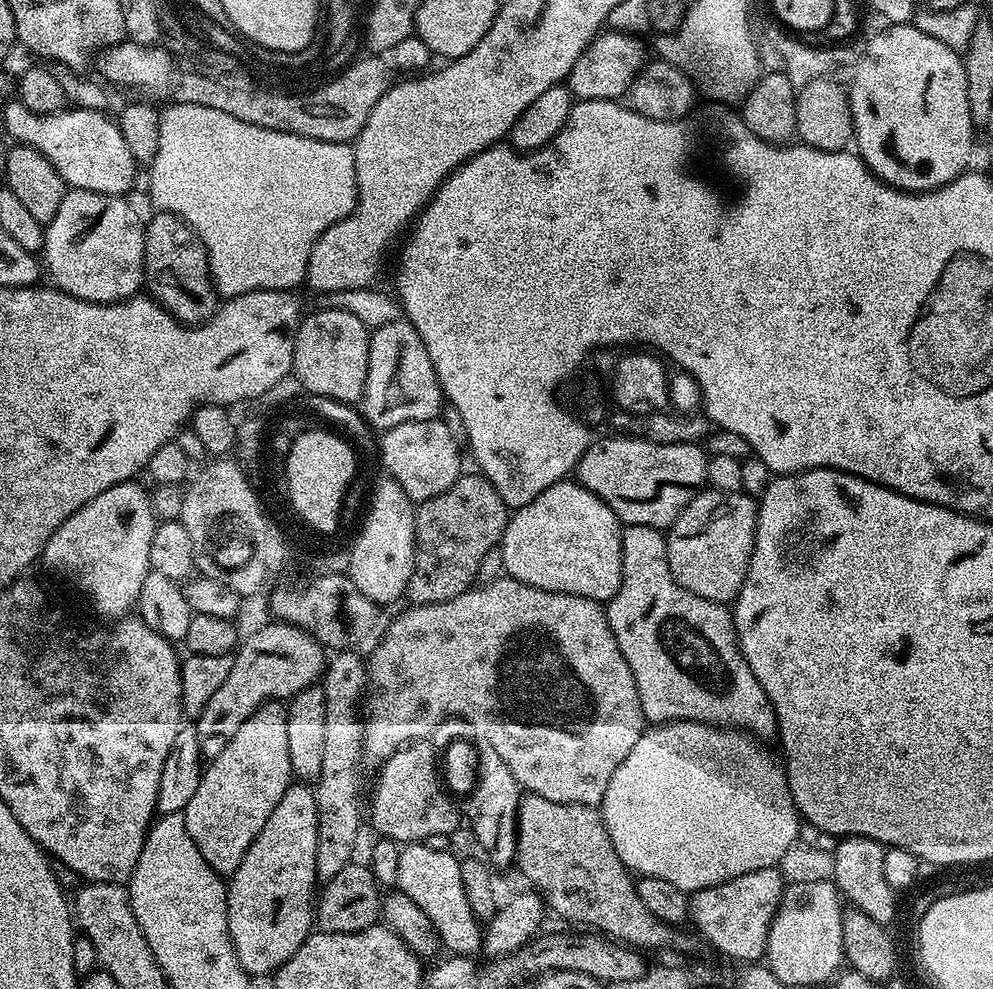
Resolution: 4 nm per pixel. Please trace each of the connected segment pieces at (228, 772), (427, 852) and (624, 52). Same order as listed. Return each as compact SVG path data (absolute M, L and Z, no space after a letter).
M269 702L246 722L242 722L238 734L226 742L226 750L218 754L218 758L207 761L206 767L200 774L200 785L194 798L184 807L184 821L190 838L194 838L194 846L206 858L206 862L221 878L231 877L234 870L242 862L250 842L258 838L258 830L266 826L266 818L274 814L274 806L282 802L282 794L286 794L288 785L293 783L292 767L290 766L290 745L286 735L288 713L285 705L280 702Z
M426 842L403 845L398 858L398 878L396 884L399 891L405 892L430 918L434 930L440 936L440 943L452 954L476 954L482 948L482 924L476 919L475 914L470 910L470 902L466 902L466 890L462 890L462 870L460 860L451 856L451 851L434 850Z
M615 30L601 31L582 50L578 62L570 70L566 86L572 91L577 101L582 100L615 100L629 95L637 76L643 71L650 60L650 55L639 35L631 32Z

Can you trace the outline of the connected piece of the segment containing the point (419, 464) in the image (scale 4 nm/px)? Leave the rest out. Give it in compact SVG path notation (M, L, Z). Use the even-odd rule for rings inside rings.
M415 420L387 429L380 440L380 456L384 459L384 468L389 477L406 490L413 502L429 500L454 486L456 479L462 475L460 468L461 445L454 442L450 430L444 421Z

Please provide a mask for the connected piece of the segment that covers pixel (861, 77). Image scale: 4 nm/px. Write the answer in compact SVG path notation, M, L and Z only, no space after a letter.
M900 26L896 32L884 31L880 40L875 40L872 49L866 52L864 65L858 68L853 86L848 93L848 101L852 103L852 130L854 148L864 165L879 179L891 188L900 188L903 192L933 192L943 184L958 179L969 167L968 159L972 156L972 132L974 125L970 114L970 102L966 98L966 70L959 51L943 45L937 38L932 38L922 30L913 26Z

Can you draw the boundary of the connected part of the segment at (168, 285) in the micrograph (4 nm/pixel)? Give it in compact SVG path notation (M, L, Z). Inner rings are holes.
M161 211L155 215L152 221L147 221L144 230L144 288L147 295L185 326L205 324L216 313L218 293L212 283L212 272L208 269L208 252L204 249L204 243L180 216Z

